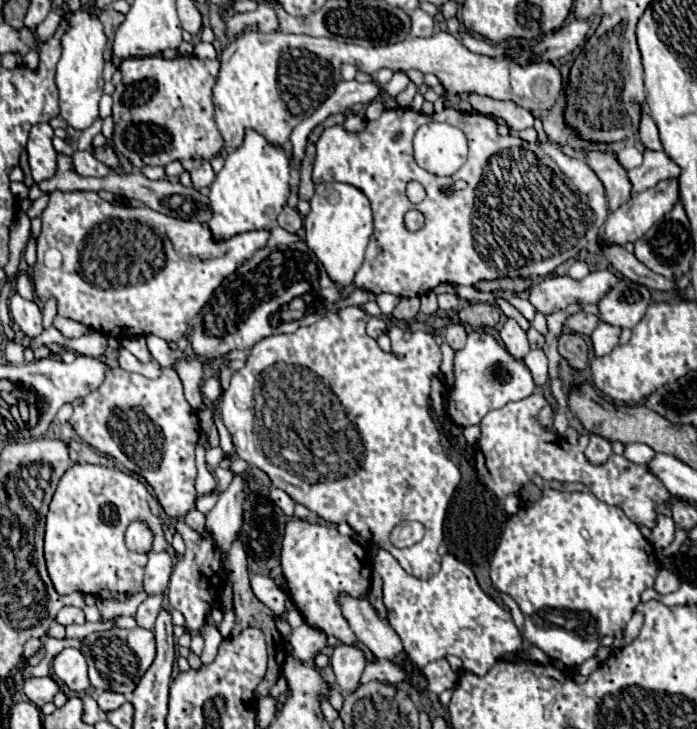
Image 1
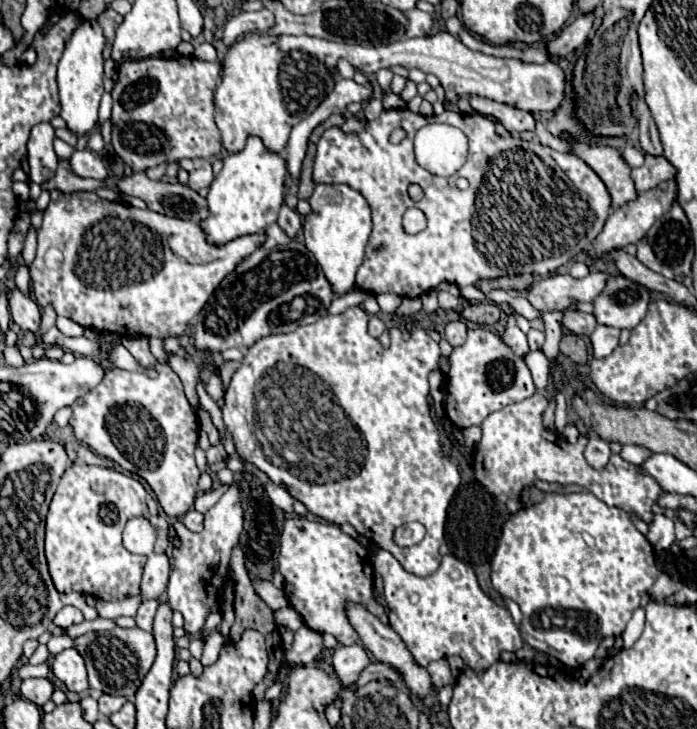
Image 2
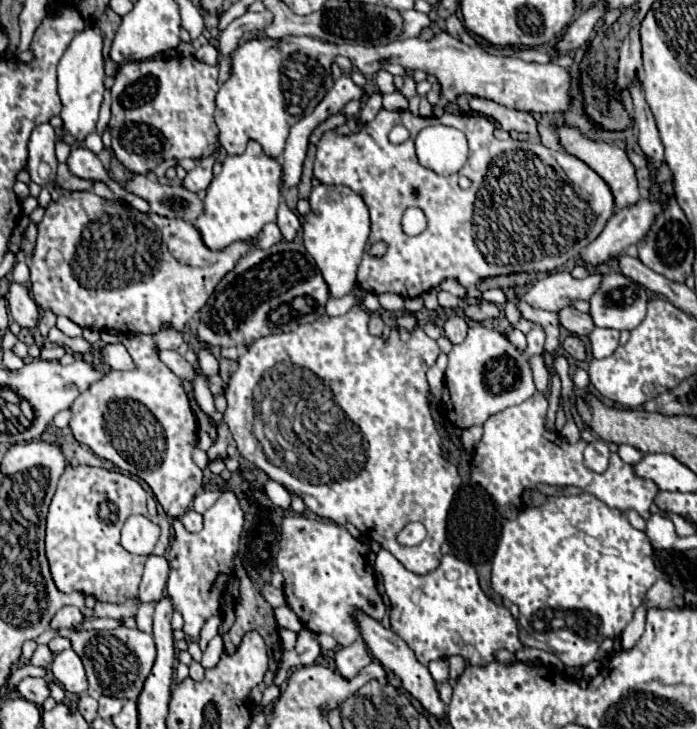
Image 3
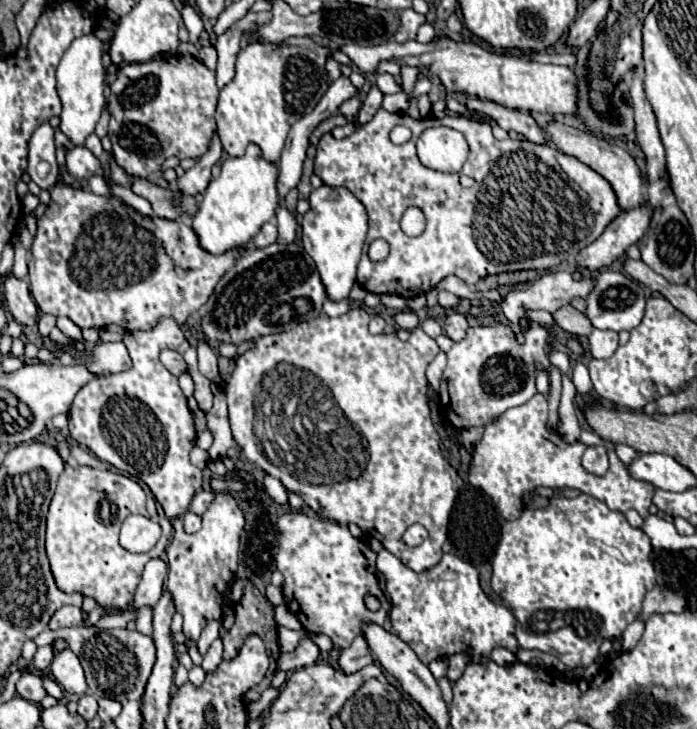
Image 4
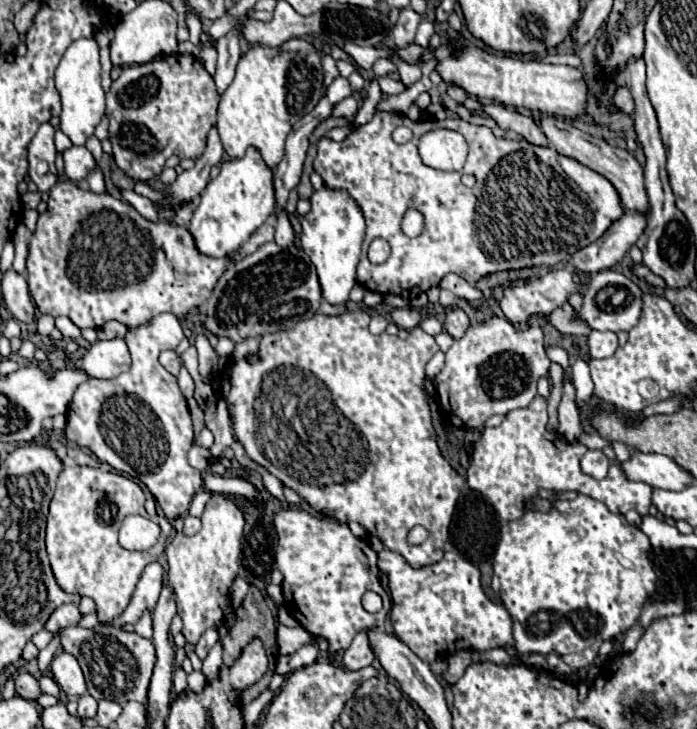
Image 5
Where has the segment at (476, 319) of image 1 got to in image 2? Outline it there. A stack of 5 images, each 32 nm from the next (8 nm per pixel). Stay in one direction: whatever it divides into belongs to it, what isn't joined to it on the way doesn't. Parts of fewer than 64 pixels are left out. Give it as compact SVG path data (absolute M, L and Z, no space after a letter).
M480 302L480 304L468 304L462 312L462 318L472 320L476 324L494 324L500 318L500 308L490 302Z

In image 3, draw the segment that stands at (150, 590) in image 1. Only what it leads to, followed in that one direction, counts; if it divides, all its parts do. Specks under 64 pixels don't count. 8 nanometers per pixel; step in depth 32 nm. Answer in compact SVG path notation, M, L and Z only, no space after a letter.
M150 556L142 574L142 582L140 582L140 590L138 590L138 604L146 604L146 602L158 602L164 596L164 588L166 588L166 580L168 580L168 562L164 556Z

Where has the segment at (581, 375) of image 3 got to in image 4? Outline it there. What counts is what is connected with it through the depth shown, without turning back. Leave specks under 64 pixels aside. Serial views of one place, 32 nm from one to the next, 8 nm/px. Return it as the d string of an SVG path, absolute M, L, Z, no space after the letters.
M576 362L574 370L572 370L572 382L578 390L578 396L588 396L592 392L592 380L590 380L588 368L582 362Z

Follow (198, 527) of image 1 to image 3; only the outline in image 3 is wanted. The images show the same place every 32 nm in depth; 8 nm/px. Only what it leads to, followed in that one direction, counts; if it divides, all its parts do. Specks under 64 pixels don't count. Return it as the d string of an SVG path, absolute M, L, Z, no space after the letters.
M188 510L184 514L184 518L182 518L182 524L184 524L184 528L188 532L200 532L200 528L202 528L202 516L196 514L194 510Z

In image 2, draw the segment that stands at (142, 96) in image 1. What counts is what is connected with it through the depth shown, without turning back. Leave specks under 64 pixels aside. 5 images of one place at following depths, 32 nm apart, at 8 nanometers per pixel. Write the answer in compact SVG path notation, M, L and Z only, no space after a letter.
M194 56L128 60L118 68L118 82L112 88L112 148L134 172L146 172L164 162L182 158L212 158L220 152L220 132L214 124L214 90L220 80L218 62L202 62Z

